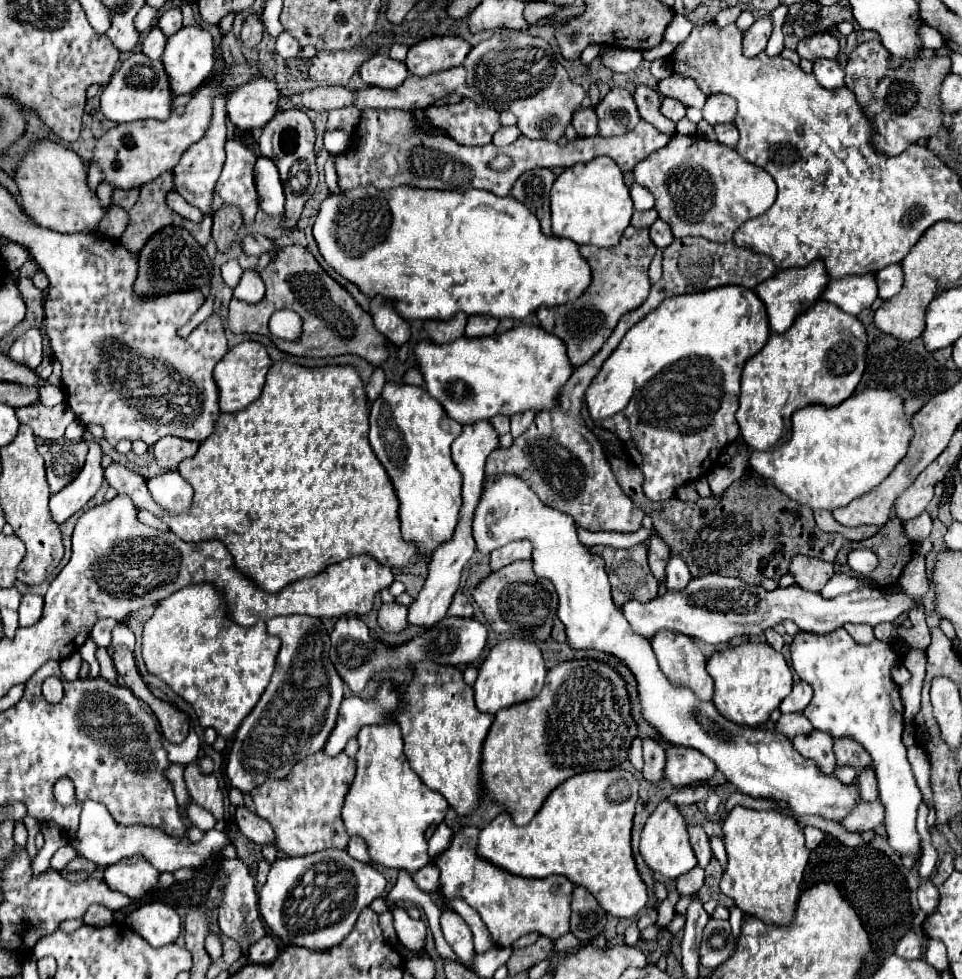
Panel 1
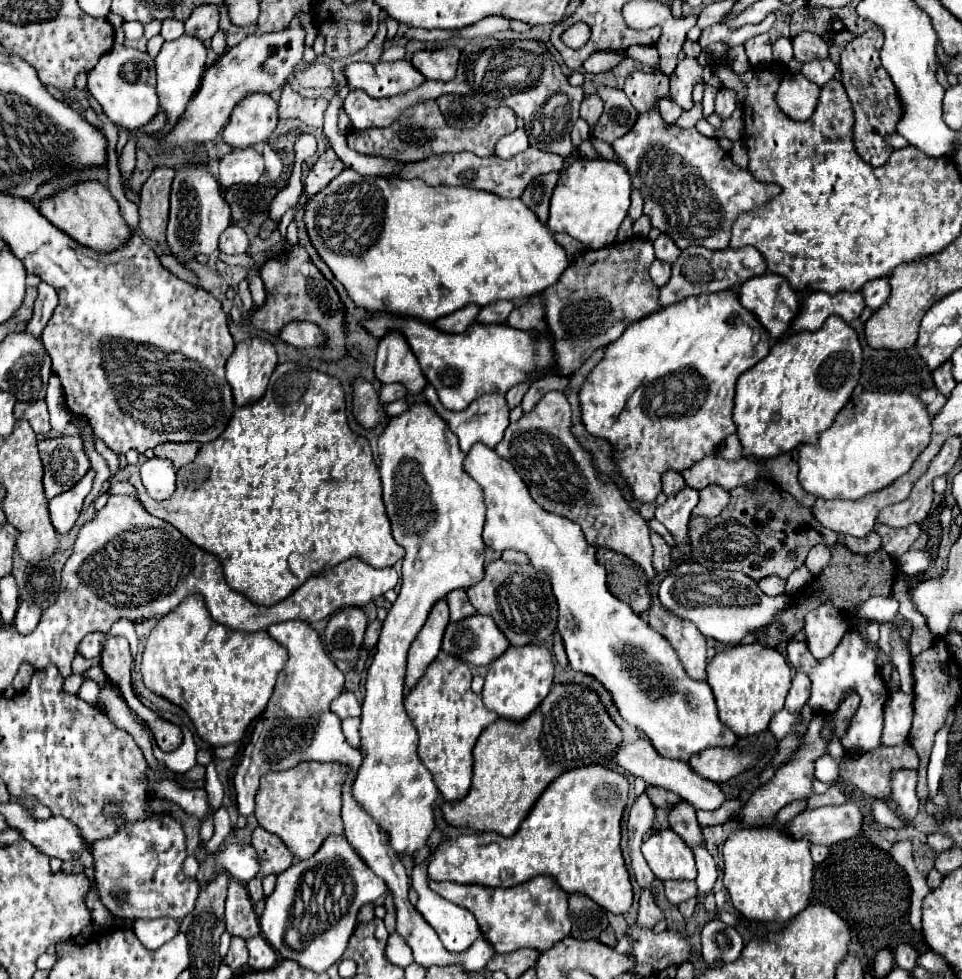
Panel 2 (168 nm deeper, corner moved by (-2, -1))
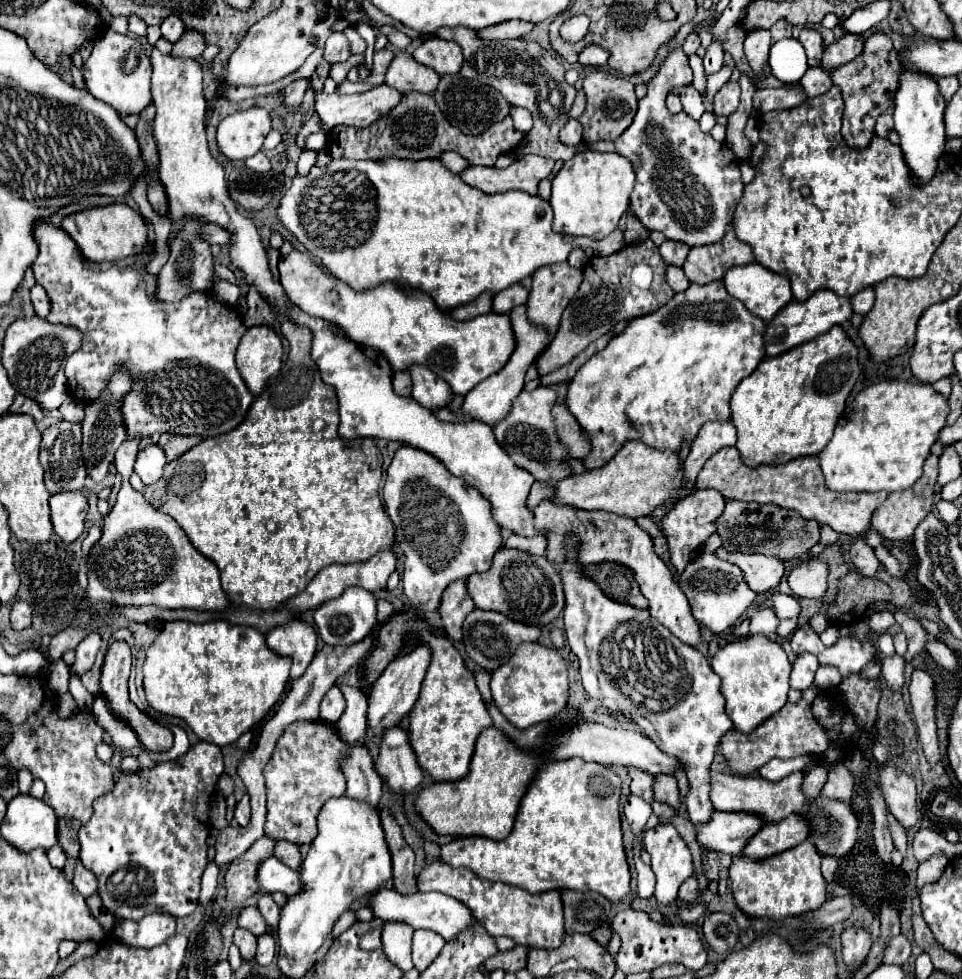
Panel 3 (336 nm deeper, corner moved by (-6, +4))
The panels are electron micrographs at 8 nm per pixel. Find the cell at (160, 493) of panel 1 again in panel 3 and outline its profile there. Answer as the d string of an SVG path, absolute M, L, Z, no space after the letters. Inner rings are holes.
M148 445L148 447L142 447L138 451L134 471L140 475L140 479L146 485L150 485L150 483L156 483L162 477L166 463L168 463L168 459L166 459L164 451L158 445Z

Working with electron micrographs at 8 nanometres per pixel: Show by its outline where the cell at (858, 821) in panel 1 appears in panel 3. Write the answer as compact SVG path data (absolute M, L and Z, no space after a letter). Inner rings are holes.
M788 815L780 823L766 823L744 847L742 855L750 859L764 859L800 845L808 839L808 823L800 815Z

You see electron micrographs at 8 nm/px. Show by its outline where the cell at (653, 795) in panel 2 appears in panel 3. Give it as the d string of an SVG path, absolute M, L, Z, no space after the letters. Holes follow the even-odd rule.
M630 769L630 777L632 777L632 783L630 783L632 793L642 797L646 803L652 803L652 799L654 799L654 795L652 795L654 777L648 775L646 771L640 771L640 769Z

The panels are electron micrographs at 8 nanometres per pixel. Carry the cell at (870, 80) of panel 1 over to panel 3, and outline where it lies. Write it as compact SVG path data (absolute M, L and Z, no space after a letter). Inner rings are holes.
M878 31L868 35L864 43L864 51L856 59L832 71L832 81L842 89L842 97L846 103L844 119L842 119L842 137L848 143L848 147L856 151L870 147L872 139L876 137L874 131L876 119L890 107L892 97L896 93L898 73L900 73L900 59L892 45L892 39Z

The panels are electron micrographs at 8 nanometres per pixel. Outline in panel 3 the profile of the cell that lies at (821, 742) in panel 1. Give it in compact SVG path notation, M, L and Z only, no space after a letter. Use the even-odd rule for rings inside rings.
M714 811L710 825L700 827L696 835L700 845L706 849L738 855L744 849L744 843L748 843L760 827L764 827L764 819L760 815L746 811Z

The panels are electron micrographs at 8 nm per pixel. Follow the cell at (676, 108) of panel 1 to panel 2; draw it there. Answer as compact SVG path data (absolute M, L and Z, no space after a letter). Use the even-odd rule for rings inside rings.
M664 96L664 98L660 100L660 114L662 114L662 118L664 118L668 124L674 124L674 122L680 118L682 108L680 108L676 102L672 102L672 98Z

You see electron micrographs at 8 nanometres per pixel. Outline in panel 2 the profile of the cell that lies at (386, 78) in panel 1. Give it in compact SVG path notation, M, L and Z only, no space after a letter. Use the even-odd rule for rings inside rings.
M410 60L396 62L356 62L346 66L344 76L354 90L364 90L372 98L388 98L418 88L426 78L416 72Z

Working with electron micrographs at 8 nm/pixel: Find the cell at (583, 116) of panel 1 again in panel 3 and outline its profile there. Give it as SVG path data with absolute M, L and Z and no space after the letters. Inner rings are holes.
M568 121L566 127L560 131L560 141L566 145L580 145L582 143L582 127L578 121Z

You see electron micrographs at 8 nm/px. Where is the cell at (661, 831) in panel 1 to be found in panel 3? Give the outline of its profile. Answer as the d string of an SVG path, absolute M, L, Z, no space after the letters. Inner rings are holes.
M656 825L648 829L644 847L652 855L652 871L656 875L654 897L658 903L668 905L676 901L678 887L694 873L690 849L672 825Z

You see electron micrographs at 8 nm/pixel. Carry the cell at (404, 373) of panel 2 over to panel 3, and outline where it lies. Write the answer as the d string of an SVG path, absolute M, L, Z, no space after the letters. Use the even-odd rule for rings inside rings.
M414 363L408 367L408 373L412 377L412 397L420 405L428 409L436 409L436 407L444 407L450 401L452 391L448 383L442 383L442 379L434 375L428 367Z

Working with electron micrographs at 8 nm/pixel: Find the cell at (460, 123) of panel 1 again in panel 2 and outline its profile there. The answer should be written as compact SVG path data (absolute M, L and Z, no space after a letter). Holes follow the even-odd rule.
M428 100L428 102L416 104L408 110L404 110L400 120L396 120L392 126L348 132L346 144L360 154L384 156L384 158L394 158L394 160L402 160L402 162L418 162L418 160L426 160L430 154L440 156L440 154L448 154L448 152L452 152L452 154L454 152L472 152L480 158L488 158L488 156L494 156L496 142L502 136L512 134L514 130L516 130L516 114L510 108L488 108L488 116L484 116L484 120L480 120L480 124L476 128L472 128L468 132L454 130L452 126L446 124L444 116L436 108L436 102Z

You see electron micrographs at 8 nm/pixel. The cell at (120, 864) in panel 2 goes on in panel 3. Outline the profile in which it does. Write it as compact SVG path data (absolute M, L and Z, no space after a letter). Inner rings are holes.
M200 741L190 751L174 761L162 761L152 769L144 769L142 775L126 773L114 785L114 789L94 801L92 819L80 827L80 861L98 879L98 895L112 915L118 919L138 921L152 913L168 913L174 917L192 915L198 905L200 877L206 867L206 839L210 835L208 809L216 779L224 769L222 753L218 745Z

